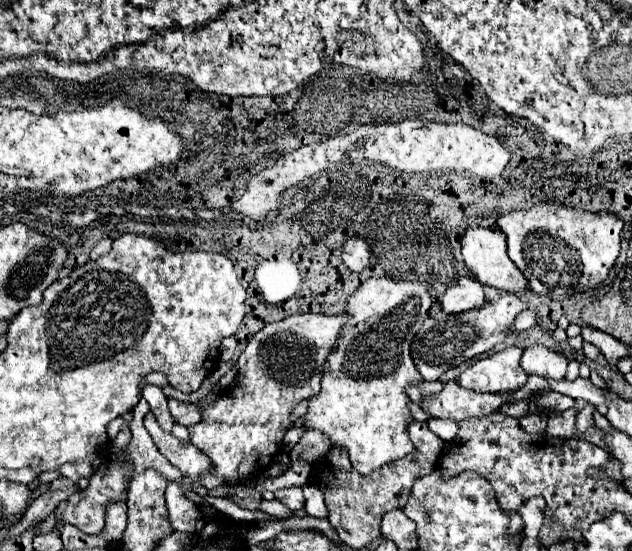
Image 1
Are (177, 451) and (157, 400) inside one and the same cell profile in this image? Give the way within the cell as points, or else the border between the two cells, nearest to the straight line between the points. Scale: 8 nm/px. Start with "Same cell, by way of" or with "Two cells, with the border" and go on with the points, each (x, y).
Two cells, with the border (150, 411), (154, 413), (154, 416), (156, 416), (156, 420), (158, 421), (160, 428), (163, 428), (165, 431), (168, 432), (172, 431)

